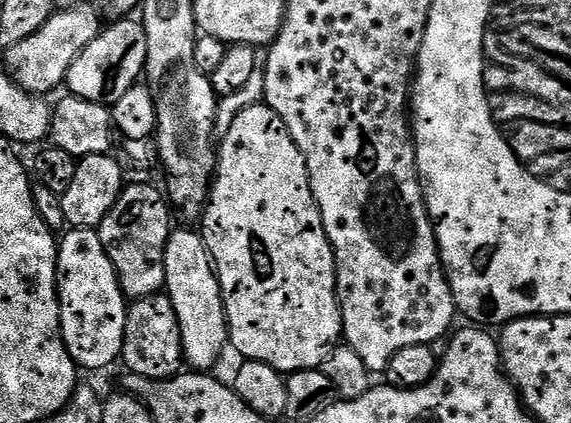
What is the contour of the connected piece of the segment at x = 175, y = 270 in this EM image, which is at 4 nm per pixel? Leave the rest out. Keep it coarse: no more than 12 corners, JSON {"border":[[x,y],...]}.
{"border":[[174,229],[165,288],[181,357],[209,372],[229,342],[205,239]]}

